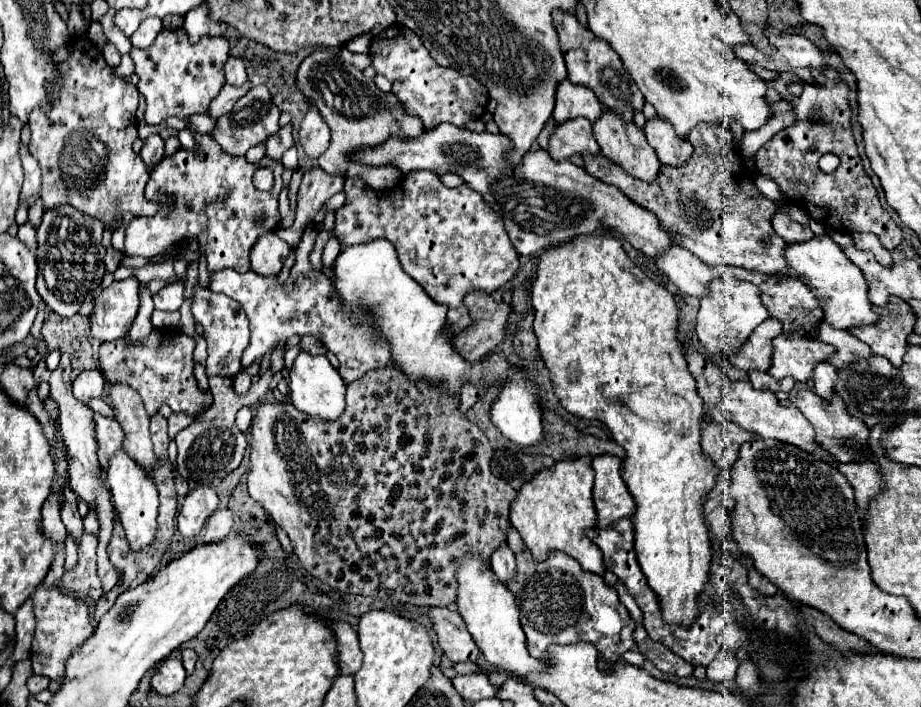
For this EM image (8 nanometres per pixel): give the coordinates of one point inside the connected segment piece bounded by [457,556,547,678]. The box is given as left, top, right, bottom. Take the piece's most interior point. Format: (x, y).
(489, 610)

